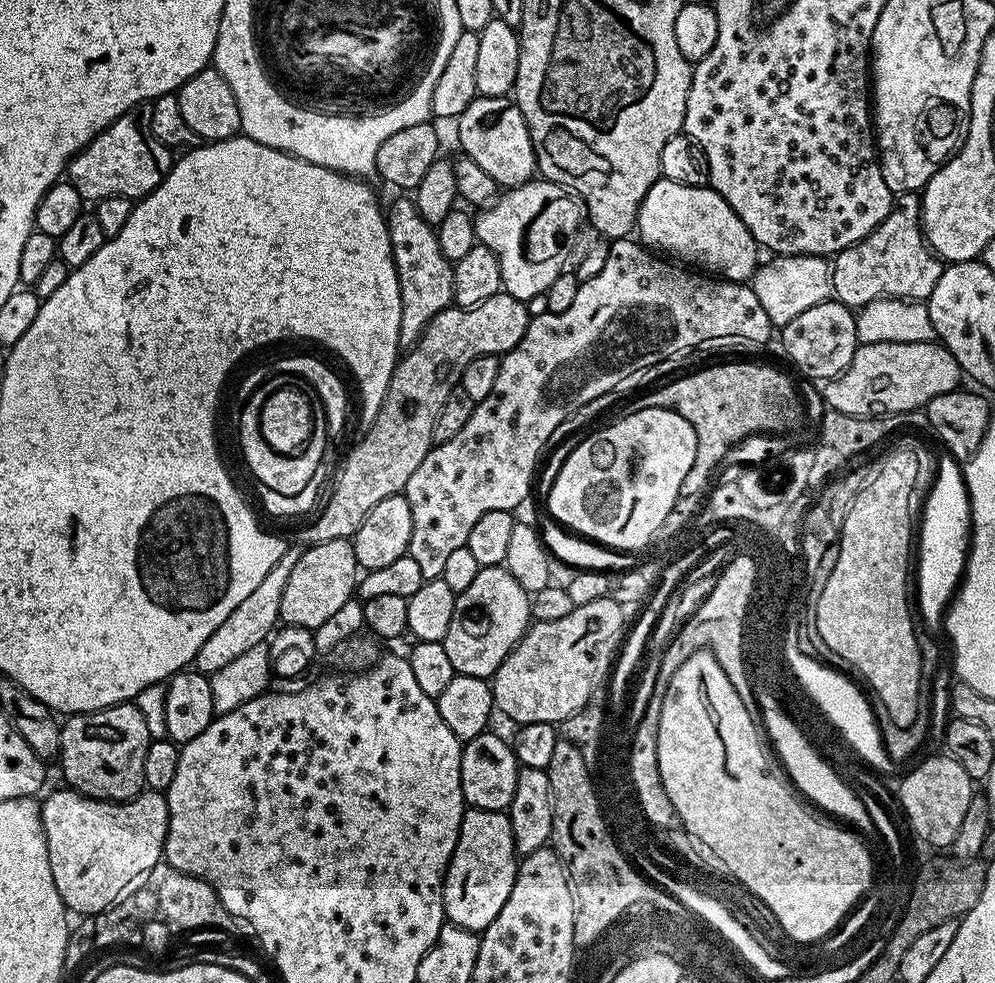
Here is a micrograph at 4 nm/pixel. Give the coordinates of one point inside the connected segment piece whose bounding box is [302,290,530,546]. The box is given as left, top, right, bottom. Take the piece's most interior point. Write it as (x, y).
(380, 464)

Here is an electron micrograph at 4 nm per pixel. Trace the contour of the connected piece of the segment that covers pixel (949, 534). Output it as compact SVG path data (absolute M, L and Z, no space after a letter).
M944 456L924 506L922 538L918 540L918 600L925 620L932 626L943 619L961 583L971 539L971 500L963 471L955 457Z

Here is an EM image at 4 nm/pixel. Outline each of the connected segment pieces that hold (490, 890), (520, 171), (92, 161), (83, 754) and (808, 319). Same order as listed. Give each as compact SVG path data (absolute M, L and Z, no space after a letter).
M468 808L462 818L458 842L448 864L448 872L444 876L444 914L447 923L457 924L477 934L484 933L490 922L498 918L498 910L506 906L506 898L510 898L510 890L514 890L517 867L518 853L514 846L514 834L507 811Z
M477 95L458 117L459 124L463 155L474 158L474 162L478 162L478 166L482 166L482 170L486 170L486 174L490 174L498 186L516 188L533 179L537 171L534 146L530 142L526 118L522 118L522 110L516 105L515 99Z
M133 110L101 130L100 135L69 162L66 176L86 202L111 196L125 196L135 202L142 196L149 196L164 181L173 163L173 149L154 138L150 111Z
M135 703L115 704L97 712L78 712L60 725L58 765L68 779L69 789L95 800L132 800L145 791L142 765L152 741Z
M829 298L817 306L812 306L803 314L798 314L797 318L781 327L780 338L782 346L789 358L798 366L799 370L810 378L818 378L820 382L832 379L844 372L848 368L853 356L859 347L857 338L856 318L853 309L845 306L840 301Z

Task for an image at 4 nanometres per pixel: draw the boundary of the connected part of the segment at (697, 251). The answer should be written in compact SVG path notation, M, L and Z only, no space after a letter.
M656 180L646 198L642 198L635 231L639 243L649 249L669 252L664 254L705 273L737 282L751 281L756 274L758 245L755 238L750 230L746 230L742 218L738 218L738 214L734 214L731 206L710 186L695 188L673 180Z

